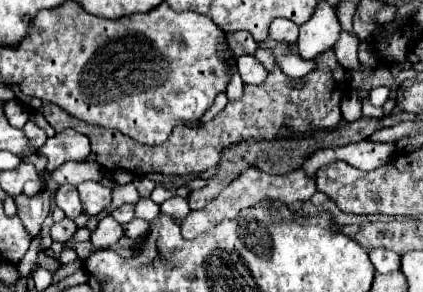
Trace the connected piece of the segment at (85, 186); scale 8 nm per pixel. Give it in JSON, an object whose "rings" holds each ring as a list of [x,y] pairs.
{"rings":[[[86,180],[78,186],[78,192],[80,192],[80,198],[84,200],[84,212],[90,216],[102,214],[112,204],[112,190],[106,188],[102,182]]]}

